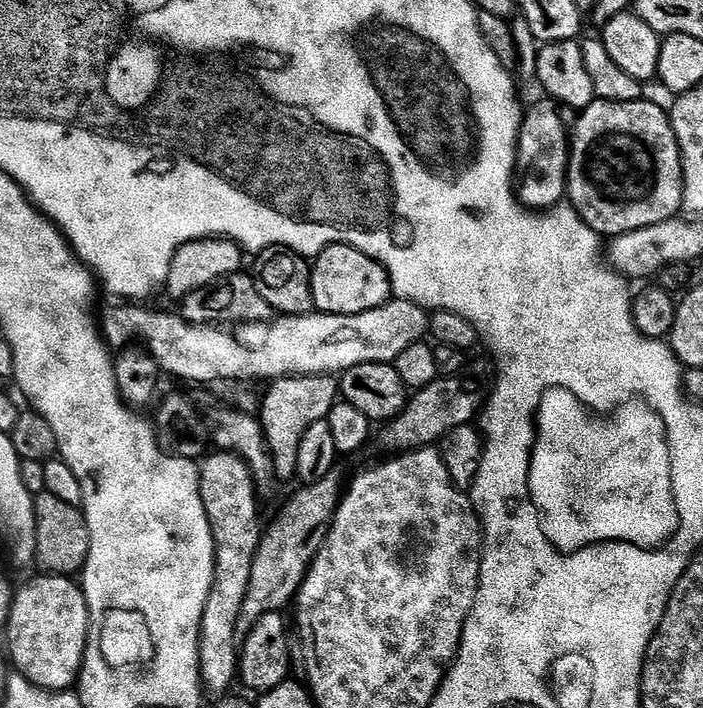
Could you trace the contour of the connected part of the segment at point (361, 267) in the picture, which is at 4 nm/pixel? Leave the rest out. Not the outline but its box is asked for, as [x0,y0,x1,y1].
[312,244,393,316]

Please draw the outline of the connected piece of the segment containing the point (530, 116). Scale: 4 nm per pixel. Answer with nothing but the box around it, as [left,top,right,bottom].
[514,98,570,210]

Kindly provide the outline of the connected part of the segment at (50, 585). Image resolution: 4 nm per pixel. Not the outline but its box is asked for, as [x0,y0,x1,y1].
[6,574,88,692]

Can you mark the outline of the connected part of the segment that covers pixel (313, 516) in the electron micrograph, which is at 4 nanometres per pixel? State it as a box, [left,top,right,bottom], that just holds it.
[235,474,342,640]

